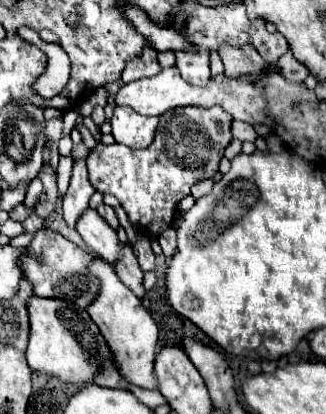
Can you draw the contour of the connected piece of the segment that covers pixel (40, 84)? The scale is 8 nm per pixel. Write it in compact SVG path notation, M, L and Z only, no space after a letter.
M22 27L18 31L28 44L38 46L48 57L46 70L44 70L44 74L40 74L40 76L34 80L32 90L34 90L38 96L42 96L44 100L50 100L50 98L54 98L56 94L60 94L62 88L66 86L66 82L68 82L68 78L70 78L70 60L68 60L66 52L64 52L59 45L42 42L40 36L38 36L34 30L26 30L26 27Z

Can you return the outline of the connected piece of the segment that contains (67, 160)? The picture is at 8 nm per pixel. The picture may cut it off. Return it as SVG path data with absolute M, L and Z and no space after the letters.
M60 156L60 162L58 162L58 192L62 196L68 192L72 166L74 166L74 158L72 156Z

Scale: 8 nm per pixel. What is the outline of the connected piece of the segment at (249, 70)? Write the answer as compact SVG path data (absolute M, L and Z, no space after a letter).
M222 44L218 54L224 62L226 74L230 74L230 76L262 74L262 66L266 66L266 62L262 60L262 56L258 54L258 50L252 44L244 44L240 48L230 46L230 44Z

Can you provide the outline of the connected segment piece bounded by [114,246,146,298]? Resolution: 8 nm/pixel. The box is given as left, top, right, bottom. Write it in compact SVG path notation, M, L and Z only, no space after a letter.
M124 246L124 254L122 258L116 262L114 266L118 270L118 276L124 280L124 284L138 296L138 298L144 298L146 296L146 288L142 284L142 278L144 278L144 272L132 252L130 246Z

